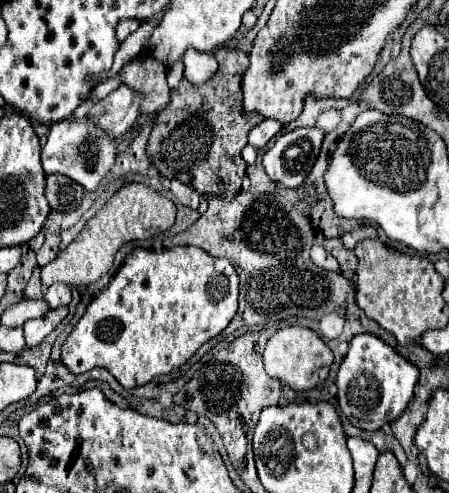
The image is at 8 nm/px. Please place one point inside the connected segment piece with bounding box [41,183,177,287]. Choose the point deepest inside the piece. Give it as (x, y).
(137, 211)

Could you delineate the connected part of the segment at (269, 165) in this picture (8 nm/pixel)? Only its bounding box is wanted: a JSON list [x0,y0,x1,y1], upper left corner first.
[263,127,325,187]

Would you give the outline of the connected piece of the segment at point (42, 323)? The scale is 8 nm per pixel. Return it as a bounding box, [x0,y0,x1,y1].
[23,307,67,347]

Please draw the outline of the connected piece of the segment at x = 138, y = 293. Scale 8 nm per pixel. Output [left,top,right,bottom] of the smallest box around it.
[61,245,239,389]

